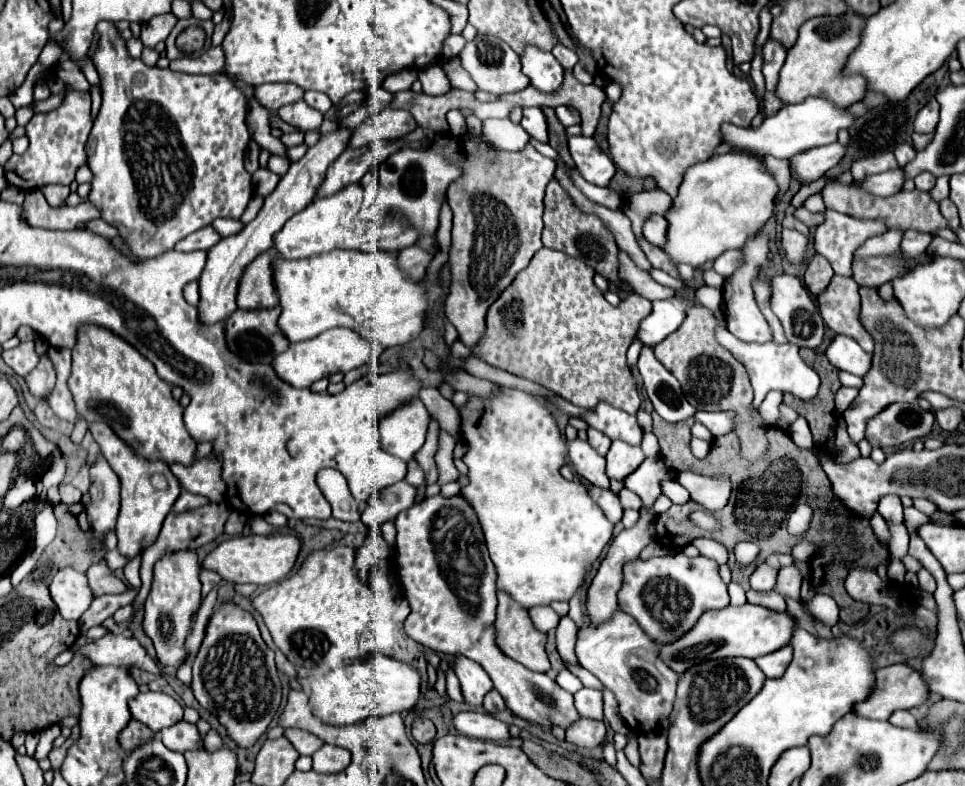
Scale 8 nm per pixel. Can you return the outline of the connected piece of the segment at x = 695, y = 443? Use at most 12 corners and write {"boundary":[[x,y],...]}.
{"boundary":[[694,437],[690,443],[692,455],[704,459],[710,443]]}

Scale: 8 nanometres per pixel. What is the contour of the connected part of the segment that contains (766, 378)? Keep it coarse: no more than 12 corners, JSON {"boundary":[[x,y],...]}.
{"boundary":[[716,339],[746,367],[754,407],[778,389],[816,397],[820,377],[792,343]]}

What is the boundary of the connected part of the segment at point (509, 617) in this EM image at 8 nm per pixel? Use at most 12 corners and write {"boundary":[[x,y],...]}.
{"boundary":[[498,593],[496,645],[530,671],[550,669],[528,611]]}

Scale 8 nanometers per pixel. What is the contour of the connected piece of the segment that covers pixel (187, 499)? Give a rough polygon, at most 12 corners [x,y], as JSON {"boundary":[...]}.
{"boundary":[[182,491],[174,511],[188,511],[206,505],[208,497]]}

